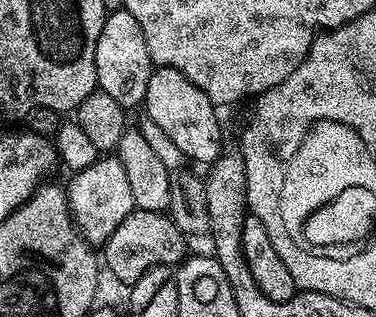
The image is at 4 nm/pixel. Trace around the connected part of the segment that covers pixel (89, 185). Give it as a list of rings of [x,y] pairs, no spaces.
[[[100,157],[88,169],[73,172],[69,176],[70,187],[65,188],[70,200],[70,216],[79,235],[91,245],[105,245],[108,237],[116,233],[116,225],[136,210],[132,201],[132,188],[124,174],[124,165],[116,157]]]

